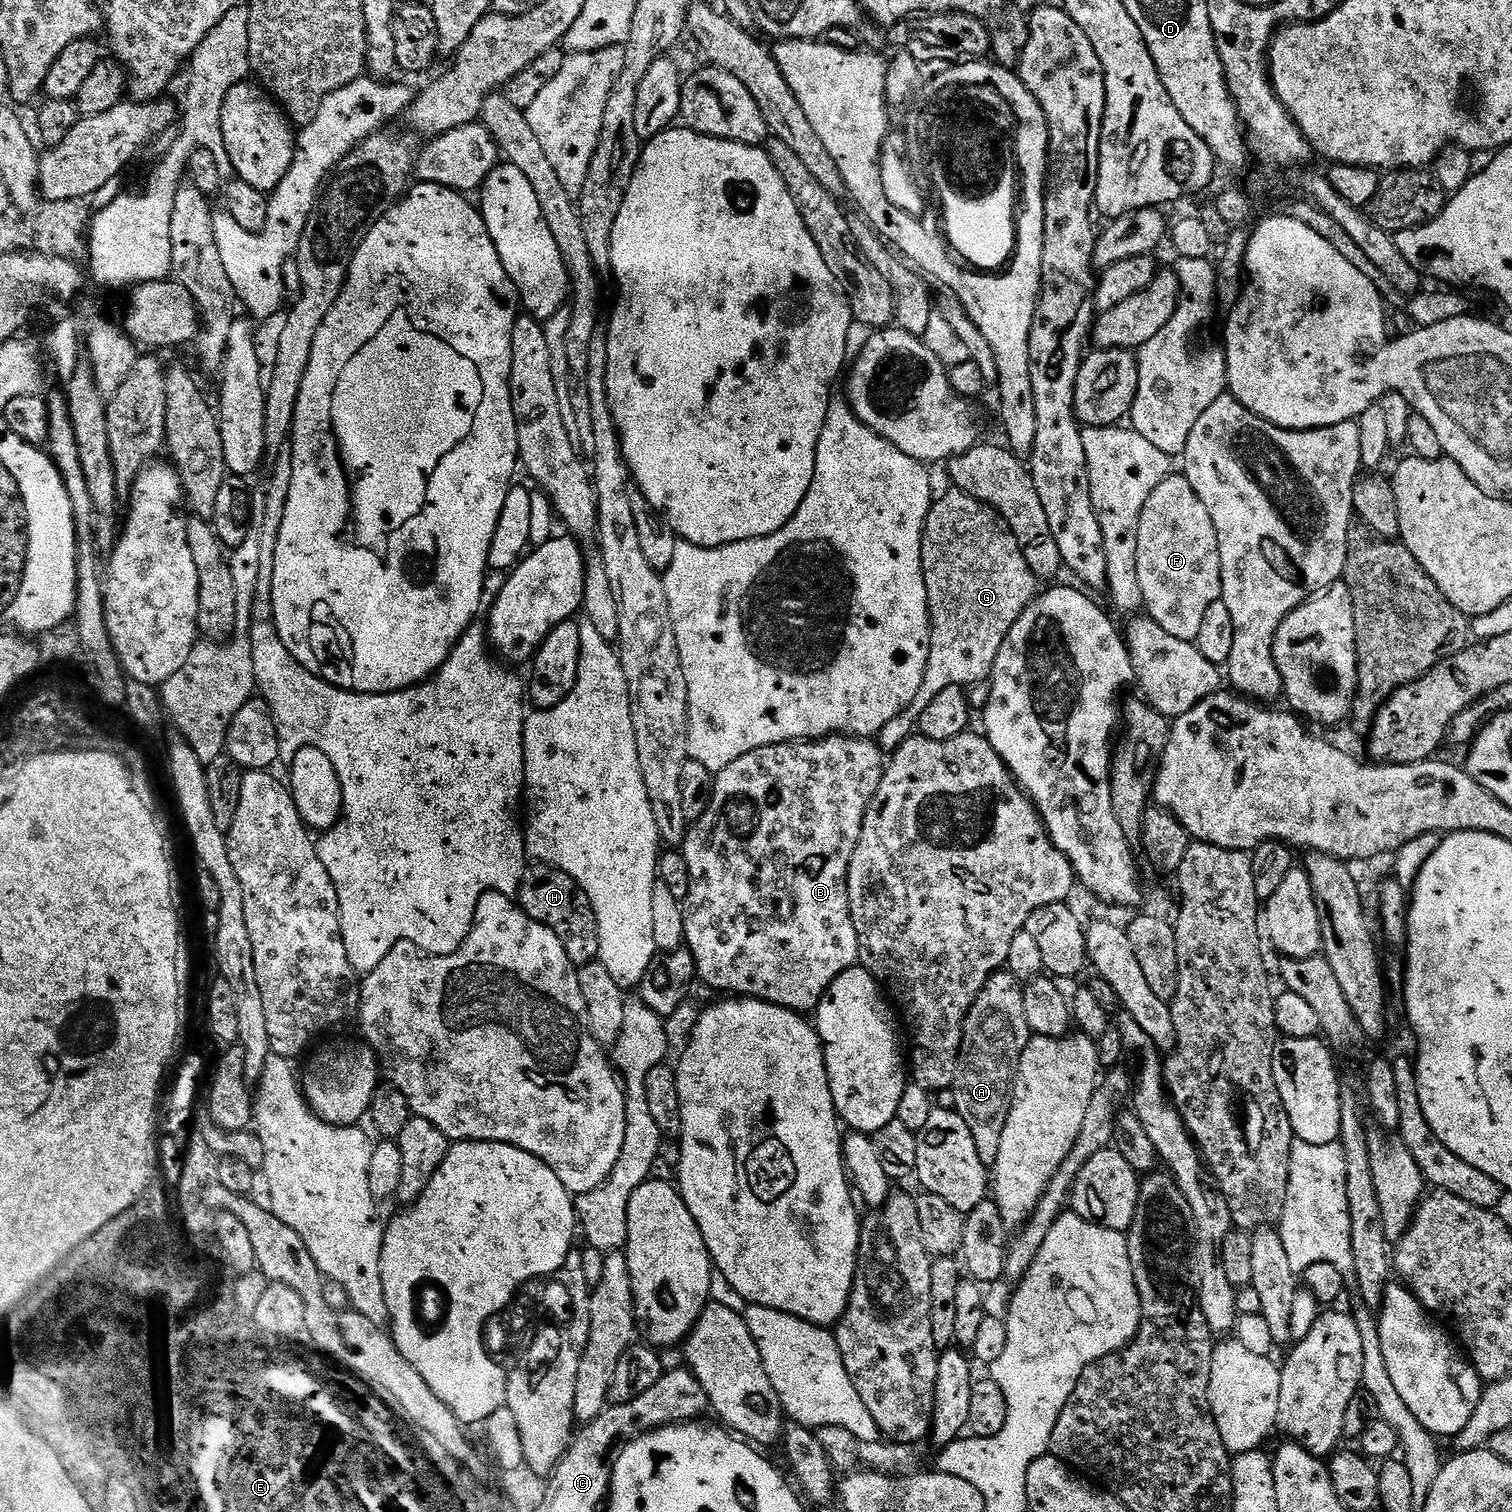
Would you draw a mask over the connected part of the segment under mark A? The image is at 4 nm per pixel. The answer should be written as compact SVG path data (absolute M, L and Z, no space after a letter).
M1010 971L994 972L964 1020L960 1070L950 1089L951 1107L964 1119L966 1126L970 1126L970 1134L974 1134L974 1146L978 1146L982 1162L989 1166L995 1165L1000 1153L1002 1130L1006 1130L1012 1109L1016 1070L1033 1035L1026 1022L1021 981Z

